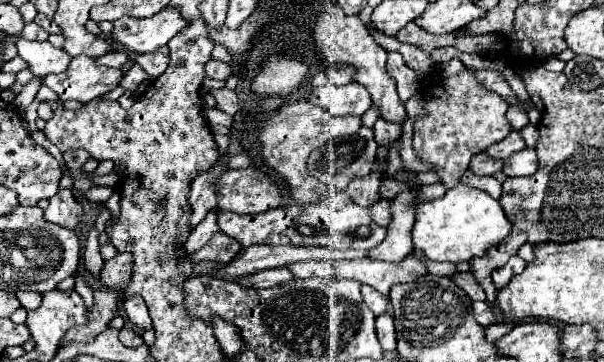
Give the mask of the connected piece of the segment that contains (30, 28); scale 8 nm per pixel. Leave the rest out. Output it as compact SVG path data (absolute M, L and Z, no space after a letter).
M28 22L28 24L24 26L24 30L20 32L20 36L28 38L28 40L38 40L38 42L42 42L42 40L48 40L48 36L50 36L50 34L46 34L38 24Z

